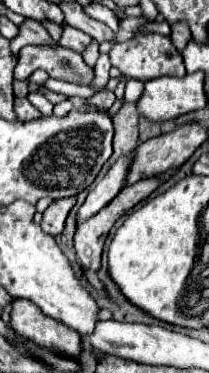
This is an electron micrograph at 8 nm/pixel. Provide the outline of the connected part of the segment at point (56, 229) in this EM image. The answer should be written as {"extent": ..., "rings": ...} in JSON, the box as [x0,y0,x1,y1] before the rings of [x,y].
{"extent":[42,197,76,235],"rings":[[[62,197],[58,201],[52,201],[50,207],[44,211],[42,217],[42,231],[46,231],[48,235],[58,235],[64,229],[64,221],[70,213],[70,209],[74,207],[76,197]]]}

